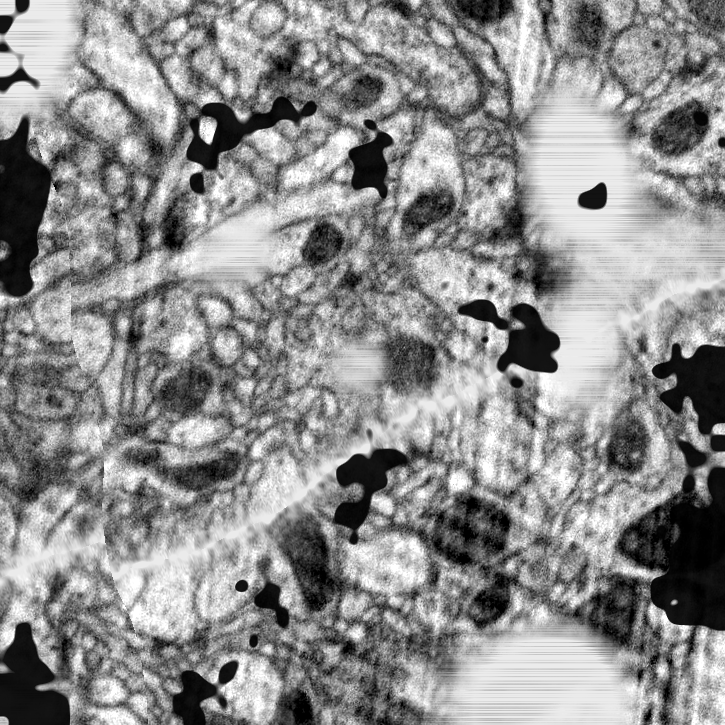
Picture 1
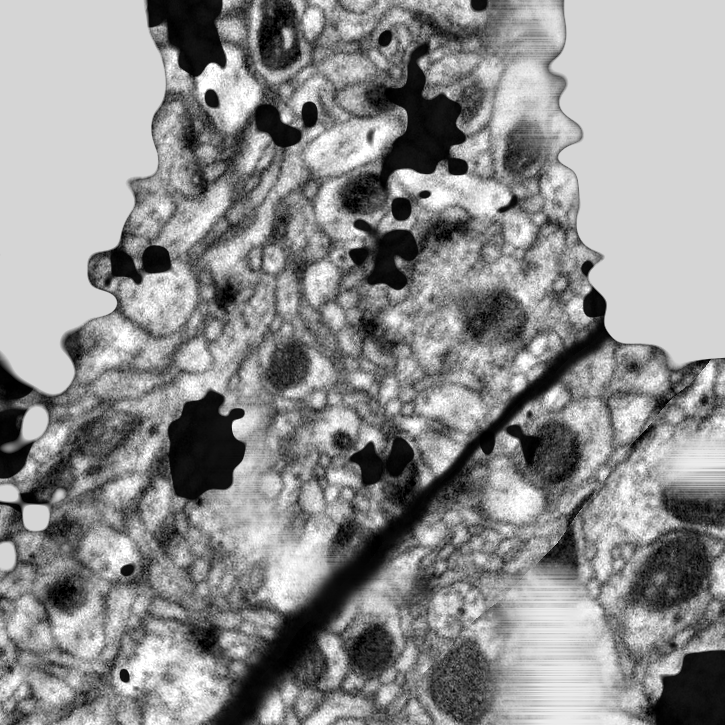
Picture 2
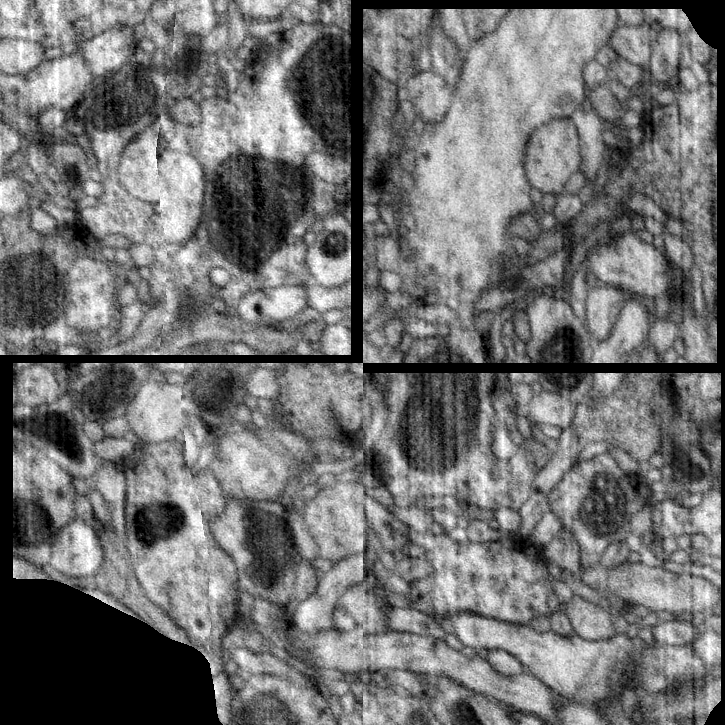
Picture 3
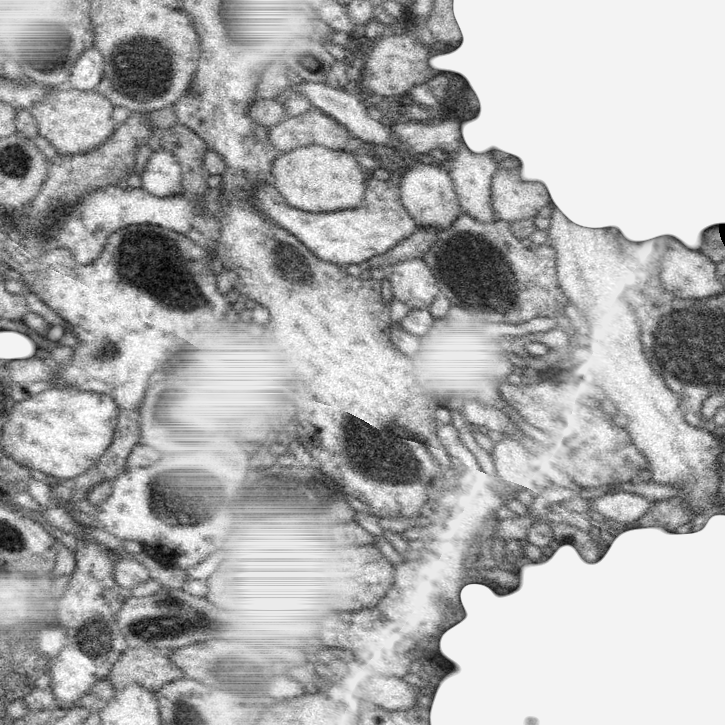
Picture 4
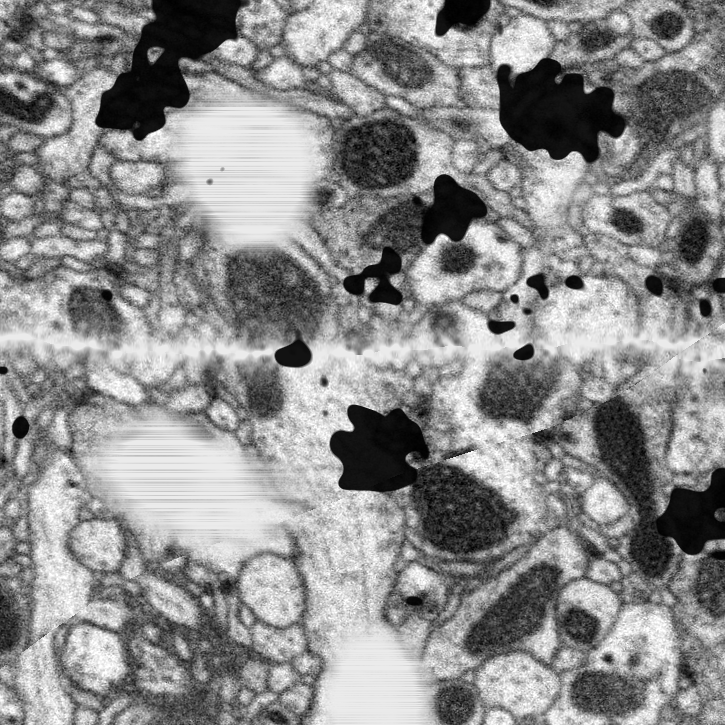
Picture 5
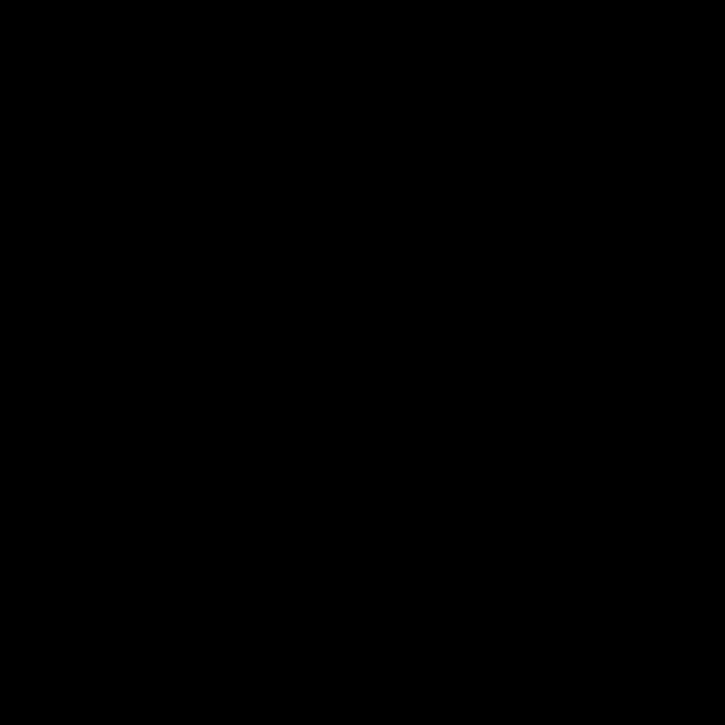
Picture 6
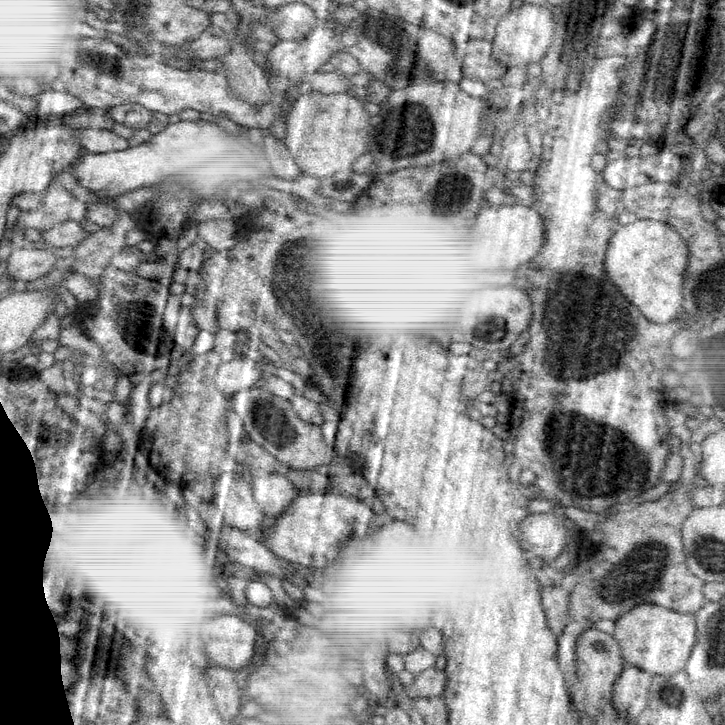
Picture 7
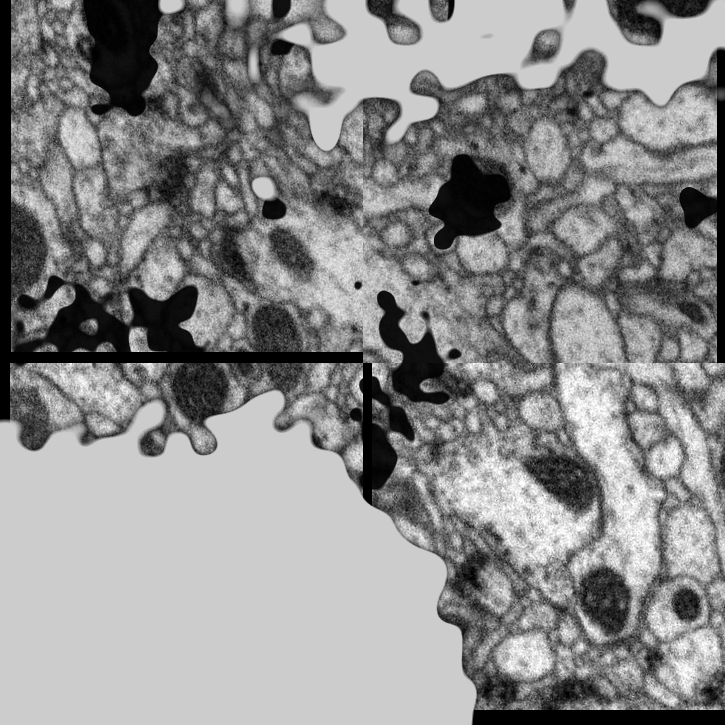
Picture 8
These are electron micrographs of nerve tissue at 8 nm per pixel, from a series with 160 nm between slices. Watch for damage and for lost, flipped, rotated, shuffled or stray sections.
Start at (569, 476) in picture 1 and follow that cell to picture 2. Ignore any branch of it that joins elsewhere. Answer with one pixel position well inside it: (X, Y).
(630, 411)

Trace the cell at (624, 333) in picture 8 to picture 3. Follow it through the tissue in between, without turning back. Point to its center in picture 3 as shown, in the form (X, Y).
(588, 124)

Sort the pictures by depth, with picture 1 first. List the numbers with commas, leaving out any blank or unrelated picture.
1, 2, 3, 7, 5, 4, 8

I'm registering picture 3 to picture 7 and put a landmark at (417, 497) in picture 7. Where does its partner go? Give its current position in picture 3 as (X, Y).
(504, 199)

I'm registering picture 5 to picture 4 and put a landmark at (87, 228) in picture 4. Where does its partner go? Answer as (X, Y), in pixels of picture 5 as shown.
(511, 556)

